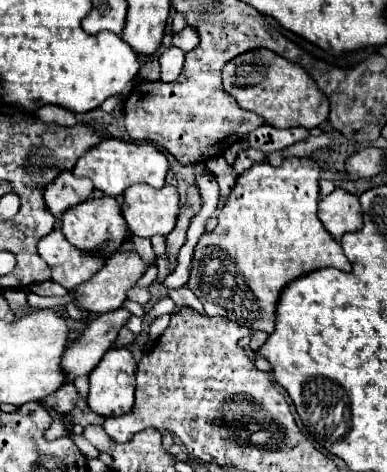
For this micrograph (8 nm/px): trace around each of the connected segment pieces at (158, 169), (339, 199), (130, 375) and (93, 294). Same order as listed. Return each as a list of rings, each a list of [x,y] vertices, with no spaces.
[[[106,138],[100,144],[92,146],[84,156],[80,156],[72,172],[76,178],[90,178],[94,182],[94,188],[102,190],[104,194],[118,196],[128,186],[138,182],[146,182],[154,188],[162,188],[164,178],[168,174],[168,160],[164,152],[160,152],[152,144],[136,144],[118,138]]]
[[[336,188],[334,192],[330,192],[328,196],[324,196],[320,200],[318,218],[322,220],[326,230],[336,240],[340,240],[340,236],[344,232],[360,230],[362,228],[362,210],[360,210],[358,196],[342,190],[342,188]]]
[[[112,348],[104,354],[100,364],[90,374],[88,406],[100,416],[118,416],[132,410],[136,388],[136,360],[128,348]]]
[[[116,252],[106,258],[106,264],[86,282],[86,292],[74,290],[78,306],[90,314],[106,314],[122,306],[126,290],[146,272],[146,264],[136,252]]]

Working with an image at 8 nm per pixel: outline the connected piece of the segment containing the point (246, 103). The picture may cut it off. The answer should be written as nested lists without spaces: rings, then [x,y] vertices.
[[[250,50],[232,58],[222,70],[224,90],[232,94],[244,110],[252,110],[274,128],[316,128],[328,120],[328,96],[316,86],[308,72],[272,50]]]

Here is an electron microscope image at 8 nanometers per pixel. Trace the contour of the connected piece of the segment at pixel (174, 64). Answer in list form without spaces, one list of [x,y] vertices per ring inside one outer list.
[[[168,48],[166,52],[160,54],[160,80],[164,82],[172,82],[178,78],[180,70],[182,70],[182,64],[184,64],[184,52],[180,52],[178,48]]]

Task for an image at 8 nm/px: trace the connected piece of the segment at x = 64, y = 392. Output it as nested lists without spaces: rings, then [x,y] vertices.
[[[64,384],[60,390],[56,390],[56,394],[48,394],[48,398],[44,398],[44,402],[48,406],[52,406],[58,414],[68,414],[74,410],[76,402],[78,402],[78,392],[74,388],[74,384]]]

